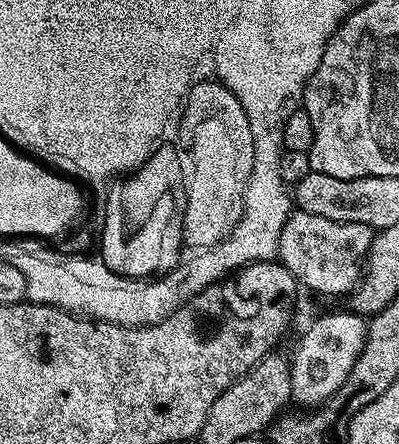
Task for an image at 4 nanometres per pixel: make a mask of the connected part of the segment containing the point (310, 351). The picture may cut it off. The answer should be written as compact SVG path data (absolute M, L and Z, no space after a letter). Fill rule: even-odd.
M344 310L319 317L304 332L289 362L290 390L296 405L307 404L309 408L322 405L345 383L364 348L367 325L360 313Z

